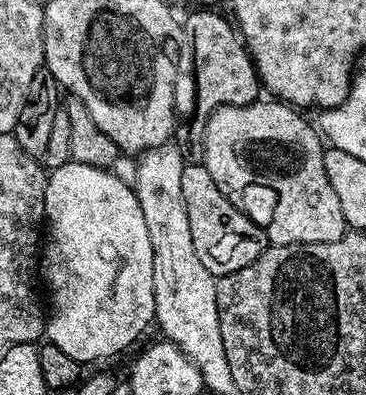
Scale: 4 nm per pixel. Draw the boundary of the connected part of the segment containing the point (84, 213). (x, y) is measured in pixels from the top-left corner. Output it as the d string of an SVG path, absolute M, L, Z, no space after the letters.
M70 160L67 165L61 165L59 169L50 171L46 176L44 189L44 207L45 207L45 240L41 249L41 277L49 288L51 288L51 309L46 322L46 338L59 346L63 353L69 357L74 357L80 363L87 361L97 361L111 357L133 344L139 335L156 318L154 313L154 250L151 249L151 239L148 236L147 221L144 220L143 209L139 206L136 190L129 186L117 176L114 172L95 169L93 166L83 165L82 163Z

